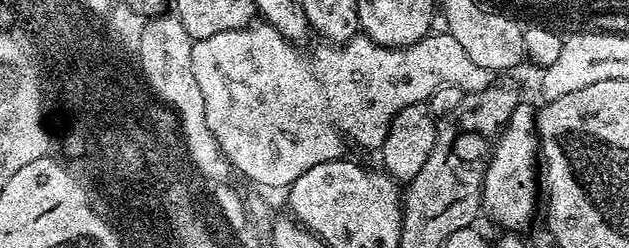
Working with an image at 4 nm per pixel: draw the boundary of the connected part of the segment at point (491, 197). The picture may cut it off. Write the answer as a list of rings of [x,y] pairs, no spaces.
[[[520,103],[509,115],[506,125],[499,130],[494,138],[495,146],[491,149],[491,158],[483,169],[483,207],[482,212],[487,213],[500,225],[503,231],[527,231],[531,220],[535,217],[535,197],[537,201],[537,154],[539,152],[539,139],[535,132],[536,110],[530,109],[527,103]]]

